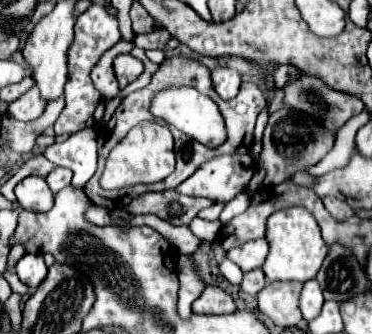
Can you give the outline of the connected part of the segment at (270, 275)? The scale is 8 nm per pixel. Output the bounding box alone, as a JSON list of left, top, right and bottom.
[263,207,327,281]

